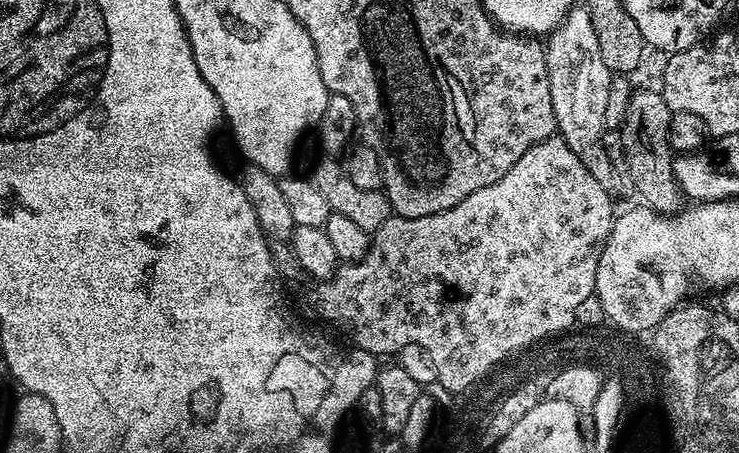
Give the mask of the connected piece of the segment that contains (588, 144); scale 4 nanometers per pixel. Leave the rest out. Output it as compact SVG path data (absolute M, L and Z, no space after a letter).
M573 6L572 9L562 18L562 22L553 30L546 40L546 55L548 57L548 73L550 74L550 98L554 106L554 118L556 119L556 132L559 139L566 142L566 146L570 146L570 150L574 150L574 154L578 154L578 158L582 158L582 166L586 166L586 170L590 170L590 174L594 174L594 178L598 178L601 182L608 182L612 176L612 160L608 157L608 152L604 149L603 136L606 135L604 123L606 122L606 97L610 95L610 82L614 73L606 66L606 62L602 62L602 54L598 54L598 37L594 35L594 22L590 22L590 10L583 6Z

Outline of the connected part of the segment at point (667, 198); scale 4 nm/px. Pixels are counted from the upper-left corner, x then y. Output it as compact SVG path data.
M637 87L633 91L630 102L626 106L626 114L622 125L624 132L624 160L628 163L628 176L636 187L636 192L641 196L643 203L651 208L653 212L675 214L681 211L682 193L674 176L672 162L674 153L670 144L670 122L672 121L673 110L666 102L663 91L652 88Z

